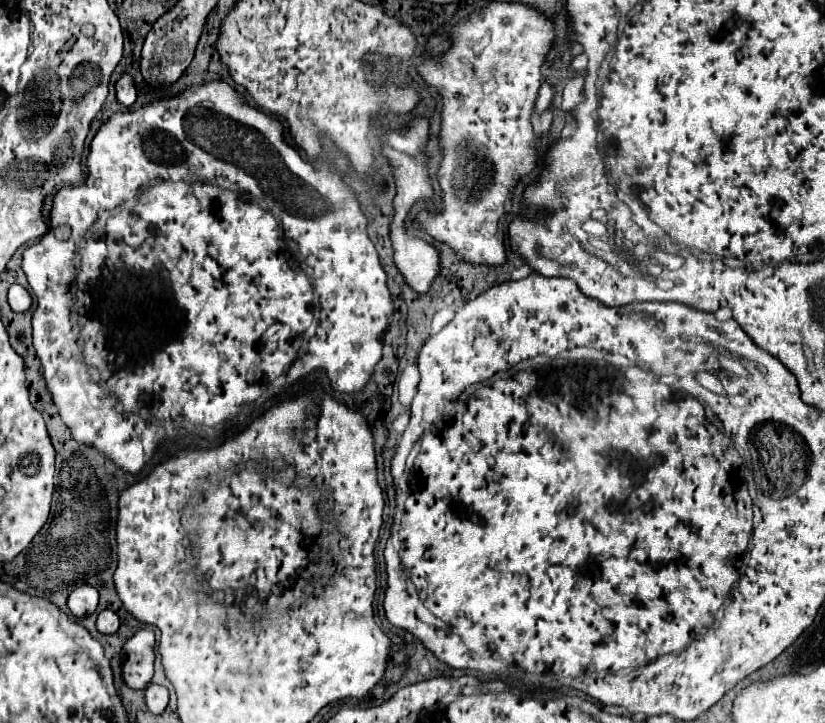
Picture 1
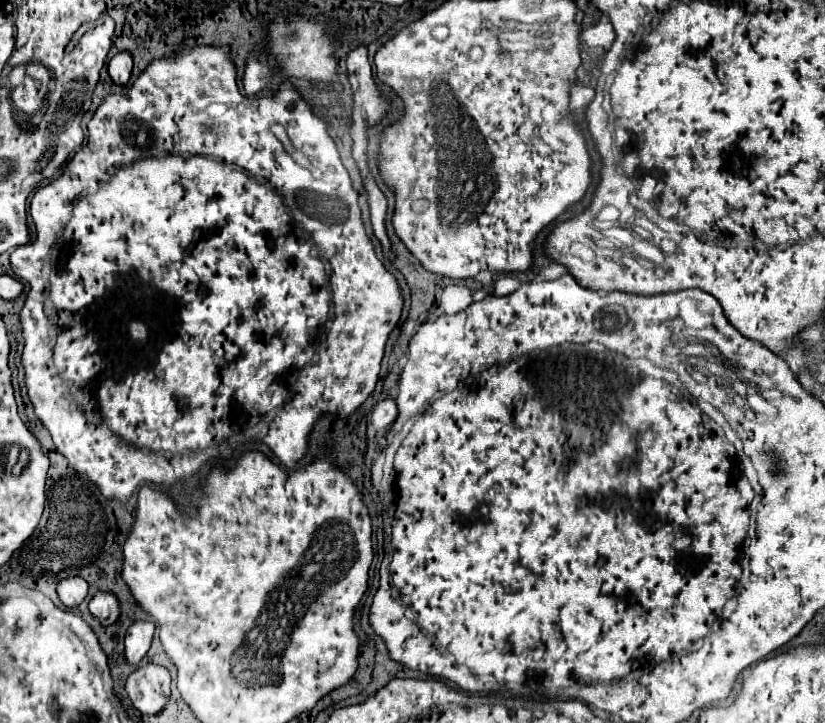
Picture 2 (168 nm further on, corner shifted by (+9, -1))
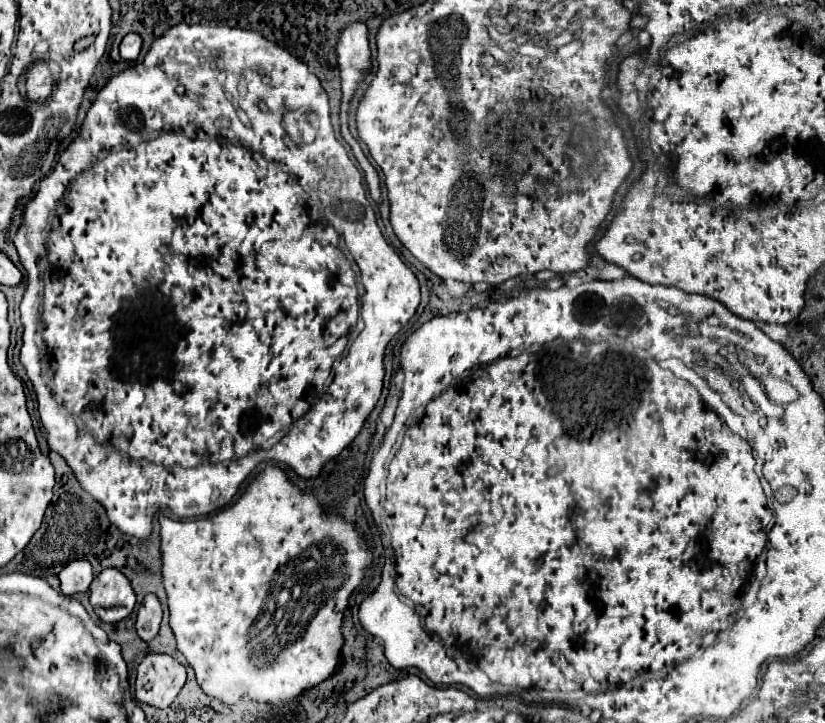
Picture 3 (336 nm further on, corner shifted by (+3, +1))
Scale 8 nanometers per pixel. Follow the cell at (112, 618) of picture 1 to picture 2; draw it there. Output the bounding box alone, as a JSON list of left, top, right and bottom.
[90,593,120,625]

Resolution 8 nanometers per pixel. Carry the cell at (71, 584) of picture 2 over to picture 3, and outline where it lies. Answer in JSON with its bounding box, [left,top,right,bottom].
[60,559,94,595]

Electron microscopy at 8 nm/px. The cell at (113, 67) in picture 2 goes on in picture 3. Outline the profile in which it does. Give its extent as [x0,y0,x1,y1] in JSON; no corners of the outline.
[120,33,142,61]

